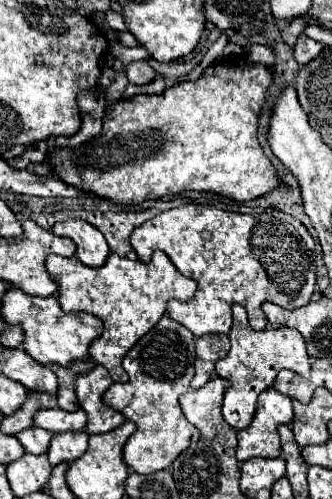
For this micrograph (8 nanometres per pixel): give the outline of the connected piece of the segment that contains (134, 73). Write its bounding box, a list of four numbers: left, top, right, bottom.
[126,61,157,85]

